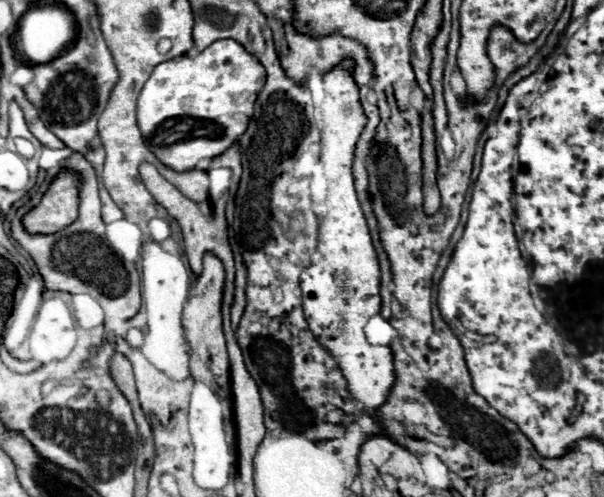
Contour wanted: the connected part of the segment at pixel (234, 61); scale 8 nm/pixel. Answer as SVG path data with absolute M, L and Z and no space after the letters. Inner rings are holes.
M216 40L198 56L178 56L158 64L138 96L138 128L150 152L168 168L188 172L200 160L214 160L224 154L248 130L254 104L266 82L266 68L236 40Z

